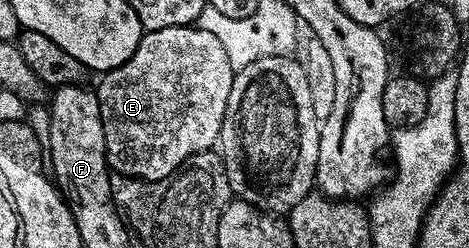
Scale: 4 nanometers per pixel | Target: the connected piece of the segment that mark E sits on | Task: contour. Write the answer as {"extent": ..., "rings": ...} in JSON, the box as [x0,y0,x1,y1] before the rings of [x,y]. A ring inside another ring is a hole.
{"extent":[95,24,236,182],"rings":[[[195,24],[146,31],[133,56],[125,64],[106,71],[95,86],[108,167],[122,177],[159,182],[192,155],[214,149],[236,73],[221,40],[213,32]]]}

